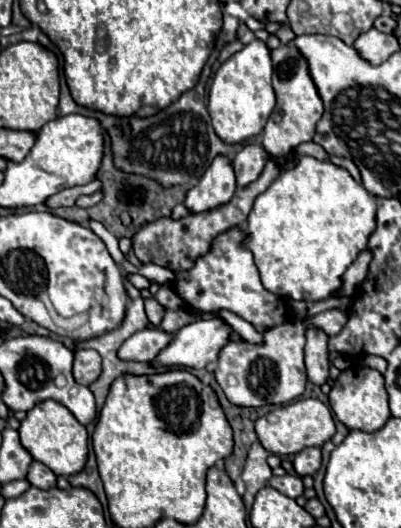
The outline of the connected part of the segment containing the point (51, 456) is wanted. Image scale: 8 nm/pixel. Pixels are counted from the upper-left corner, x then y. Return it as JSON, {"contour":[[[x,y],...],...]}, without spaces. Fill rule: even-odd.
{"contour":[[[43,400],[35,408],[31,408],[27,412],[25,420],[21,420],[19,436],[21,436],[23,448],[27,448],[27,452],[31,452],[33,460],[43,462],[57,476],[77,474],[87,462],[87,450],[89,450],[87,440],[89,438],[87,438],[85,426],[81,426],[75,420],[75,416],[65,406],[57,404],[55,400]]]}

